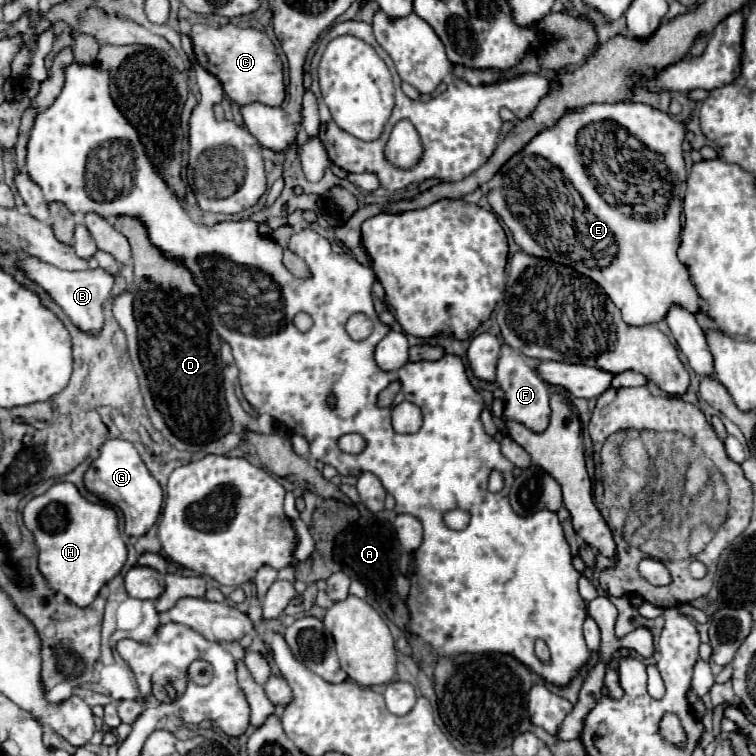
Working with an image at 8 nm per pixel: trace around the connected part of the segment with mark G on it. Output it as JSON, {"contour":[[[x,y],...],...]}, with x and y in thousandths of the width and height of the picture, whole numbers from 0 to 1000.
{"contour":[[[143,581],[132,591],[130,604],[119,612],[119,618],[111,626],[111,642],[132,663],[151,668],[161,676],[167,689],[167,708],[185,710],[196,705],[212,684],[212,673],[217,663],[214,647],[209,636],[196,626],[180,591],[167,581]]]}

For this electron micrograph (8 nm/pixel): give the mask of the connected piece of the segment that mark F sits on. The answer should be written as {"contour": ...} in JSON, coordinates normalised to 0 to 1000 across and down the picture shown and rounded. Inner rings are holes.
{"contour":[[[667,456],[664,470],[659,475],[656,504],[667,517],[667,552],[696,562],[706,573],[720,573],[728,560],[728,546],[730,546],[728,544],[728,520],[722,515],[722,507],[706,493],[698,472],[688,470],[683,462]]]}

